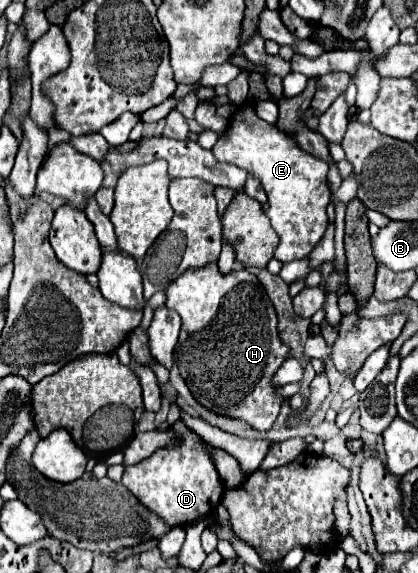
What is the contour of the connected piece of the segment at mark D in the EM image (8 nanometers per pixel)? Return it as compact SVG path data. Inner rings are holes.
M182 420L174 422L172 430L178 438L176 444L156 450L152 456L134 466L126 466L122 476L122 484L170 528L214 516L224 494L224 484L216 474L216 464L212 460L212 446L192 432Z

